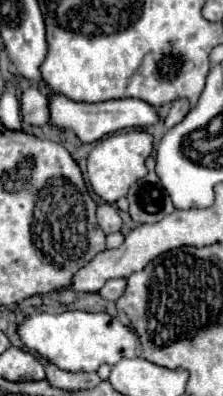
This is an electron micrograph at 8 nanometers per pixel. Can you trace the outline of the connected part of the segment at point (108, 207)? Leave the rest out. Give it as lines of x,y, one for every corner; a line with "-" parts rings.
101,204
97,208
97,224
105,234
121,230
121,216
115,204

